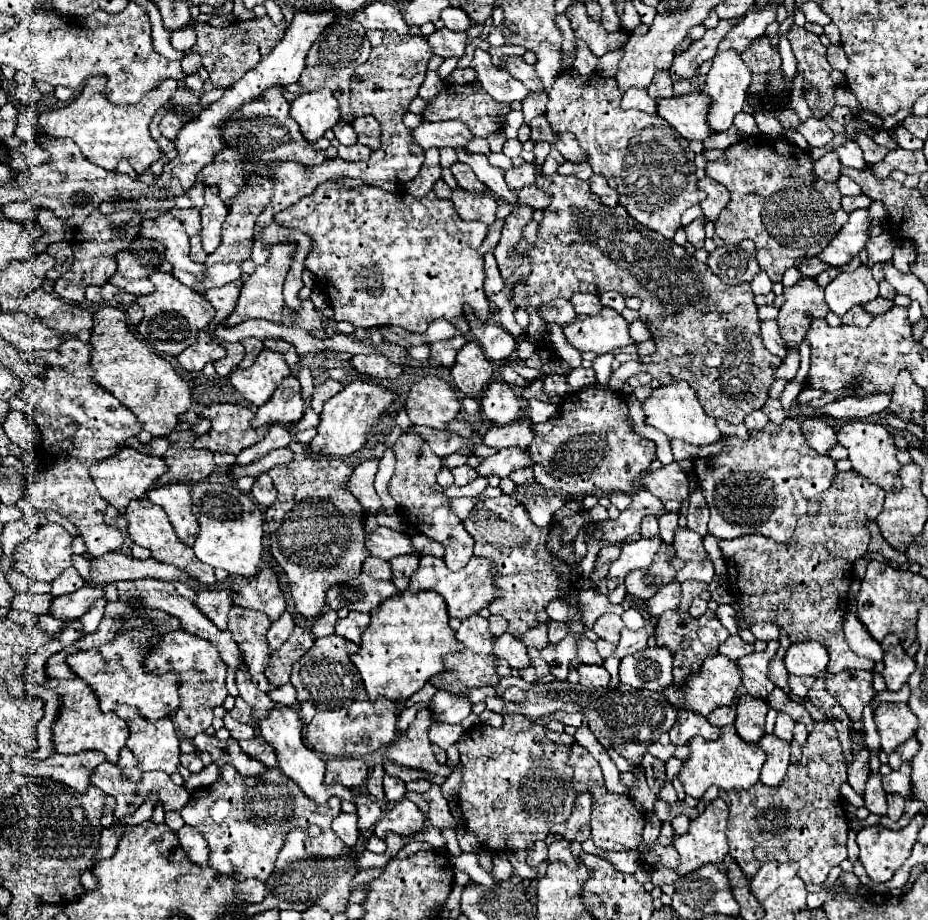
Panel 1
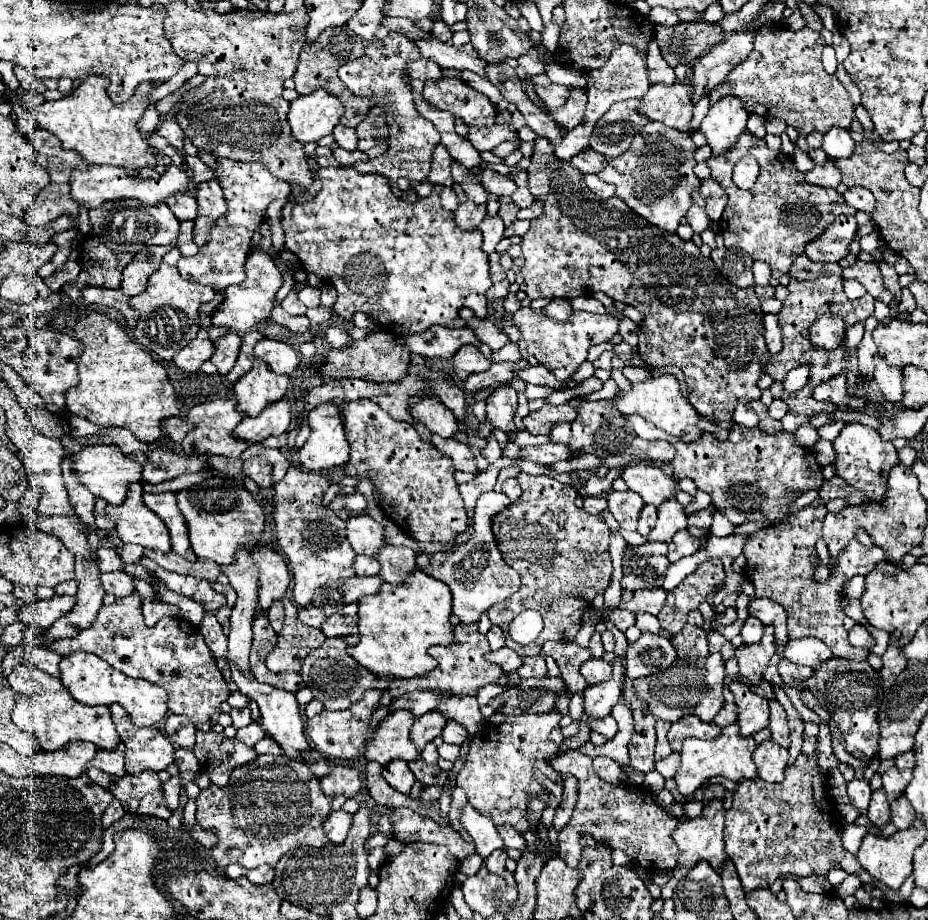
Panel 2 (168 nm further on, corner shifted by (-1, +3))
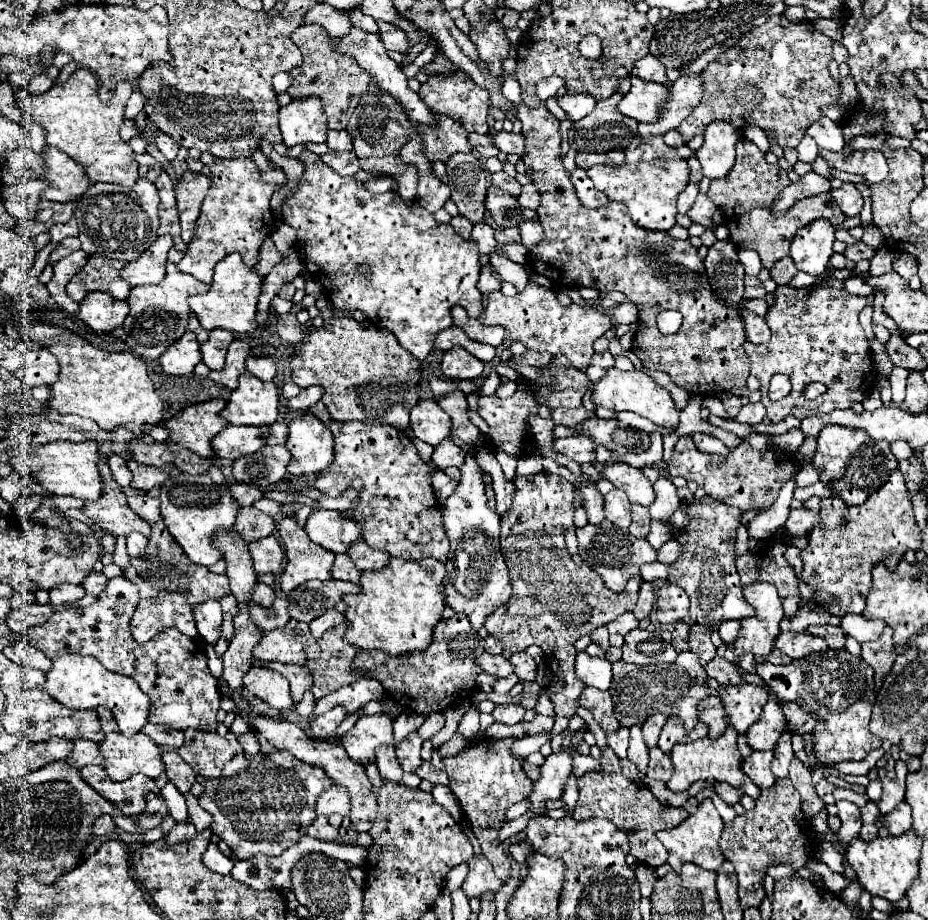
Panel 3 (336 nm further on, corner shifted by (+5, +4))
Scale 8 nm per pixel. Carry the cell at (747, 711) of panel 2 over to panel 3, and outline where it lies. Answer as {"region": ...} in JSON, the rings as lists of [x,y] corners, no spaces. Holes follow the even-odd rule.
{"region":[[[751,683],[723,685],[719,689],[719,697],[727,709],[729,723],[737,733],[745,733],[745,729],[761,717],[761,709],[769,699],[763,687]]]}

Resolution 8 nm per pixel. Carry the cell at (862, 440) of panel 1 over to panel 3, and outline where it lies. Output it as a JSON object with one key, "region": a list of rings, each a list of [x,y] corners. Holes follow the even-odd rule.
{"region":[[[827,425],[817,437],[817,451],[813,465],[819,473],[819,481],[835,491],[847,505],[863,505],[873,491],[877,491],[889,473],[897,467],[897,459],[889,451],[887,441],[873,441],[861,429],[849,429],[843,425]]]}

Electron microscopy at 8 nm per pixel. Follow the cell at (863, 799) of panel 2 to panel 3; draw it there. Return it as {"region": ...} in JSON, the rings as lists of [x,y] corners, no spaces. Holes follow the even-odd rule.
{"region":[[[837,801],[835,803],[837,809],[839,809],[839,819],[841,819],[841,829],[837,831],[839,839],[845,841],[849,845],[849,841],[853,837],[859,835],[861,831],[861,813],[859,813],[859,807],[851,801]]]}

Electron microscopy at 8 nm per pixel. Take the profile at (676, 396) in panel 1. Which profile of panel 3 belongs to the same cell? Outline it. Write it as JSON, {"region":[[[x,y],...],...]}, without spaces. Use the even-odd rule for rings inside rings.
{"region":[[[611,367],[607,375],[593,385],[593,403],[613,409],[613,411],[633,411],[641,417],[651,419],[655,425],[665,427],[667,431],[677,431],[679,425],[679,409],[675,407],[669,391],[661,385],[657,385],[647,373],[643,371],[619,371]]]}

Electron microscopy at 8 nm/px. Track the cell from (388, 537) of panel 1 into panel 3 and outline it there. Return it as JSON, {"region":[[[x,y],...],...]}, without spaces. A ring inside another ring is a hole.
{"region":[[[313,509],[305,529],[311,541],[333,553],[347,553],[357,539],[361,539],[361,525],[349,521],[349,517],[343,517],[339,511]]]}

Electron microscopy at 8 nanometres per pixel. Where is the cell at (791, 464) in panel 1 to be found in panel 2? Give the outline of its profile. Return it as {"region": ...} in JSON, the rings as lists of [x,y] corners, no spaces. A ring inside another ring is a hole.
{"region":[[[735,424],[729,432],[727,442],[715,442],[713,434],[701,434],[699,440],[695,442],[681,442],[681,440],[671,440],[675,446],[675,458],[673,458],[673,478],[691,478],[699,490],[705,490],[711,494],[715,508],[727,516],[735,526],[747,522],[747,520],[761,520],[761,518],[775,518],[783,522],[789,512],[789,504],[783,504],[781,498],[785,492],[797,490],[797,492],[807,492],[813,488],[819,488],[823,484],[823,474],[821,466],[815,460],[815,452],[803,450],[801,446],[795,446],[793,434],[781,430],[777,434],[765,434],[759,428],[745,428]]]}

